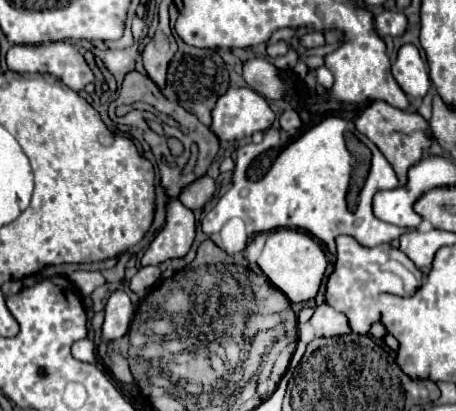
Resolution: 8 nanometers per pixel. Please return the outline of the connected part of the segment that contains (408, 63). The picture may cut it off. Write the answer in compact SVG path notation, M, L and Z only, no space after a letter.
M404 45L398 51L398 59L392 65L392 75L402 91L410 97L424 97L430 89L428 67L420 57L420 51L414 45Z

